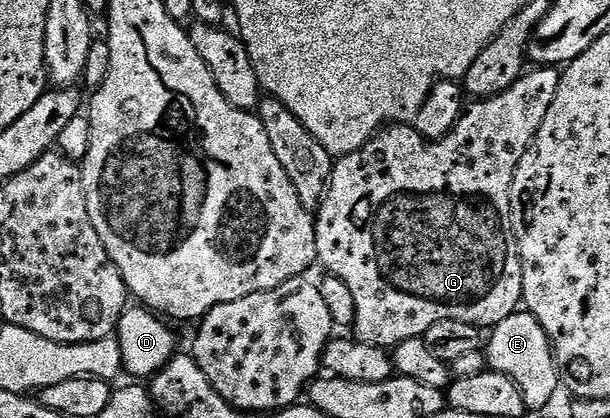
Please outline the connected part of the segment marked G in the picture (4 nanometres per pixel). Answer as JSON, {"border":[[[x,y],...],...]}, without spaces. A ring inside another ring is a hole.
{"border":[[[535,67],[524,72],[523,76],[517,79],[517,83],[513,83],[513,87],[501,91],[496,97],[485,97],[468,104],[451,132],[434,143],[424,140],[414,124],[392,123],[380,129],[360,149],[342,154],[334,162],[326,193],[314,214],[317,243],[315,255],[318,264],[323,264],[330,276],[339,277],[345,283],[345,287],[353,291],[353,303],[357,303],[353,333],[358,340],[380,347],[394,347],[405,339],[423,337],[429,331],[429,327],[433,327],[433,323],[441,323],[441,319],[461,319],[465,323],[473,323],[480,327],[494,327],[520,308],[523,299],[523,260],[519,258],[519,239],[515,235],[513,224],[511,188],[517,163],[521,163],[537,131],[541,131],[541,123],[545,123],[545,114],[557,96],[560,76],[560,70],[555,67]]]}

